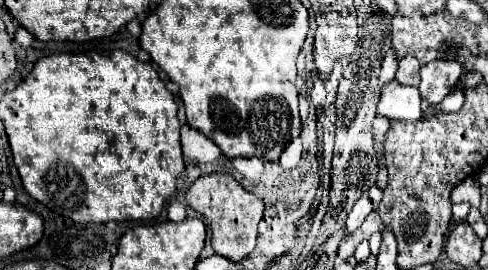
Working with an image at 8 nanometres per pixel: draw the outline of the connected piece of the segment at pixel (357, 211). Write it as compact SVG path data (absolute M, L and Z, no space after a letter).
M363 194L357 202L355 202L355 206L351 208L351 212L349 212L349 218L347 218L347 224L345 224L345 230L347 232L353 232L353 230L357 230L361 224L363 224L363 220L373 212L373 202L371 202L371 198L367 196L367 194Z

